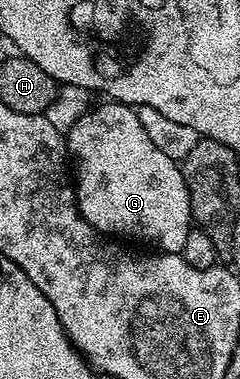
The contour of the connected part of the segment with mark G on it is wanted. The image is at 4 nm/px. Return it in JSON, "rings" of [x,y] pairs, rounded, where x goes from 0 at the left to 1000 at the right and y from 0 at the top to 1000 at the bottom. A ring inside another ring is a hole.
{"rings":[[[471,264],[413,269],[425,269],[413,280],[408,272],[379,277],[271,356],[300,449],[317,462],[317,520],[342,575],[429,623],[471,623],[492,633],[563,628],[679,670],[754,670],[767,633],[783,633],[783,612],[800,602],[783,485],[758,462],[754,435],[683,412],[683,401],[633,380],[617,348],[600,348],[600,327],[583,327],[563,282]]]}

